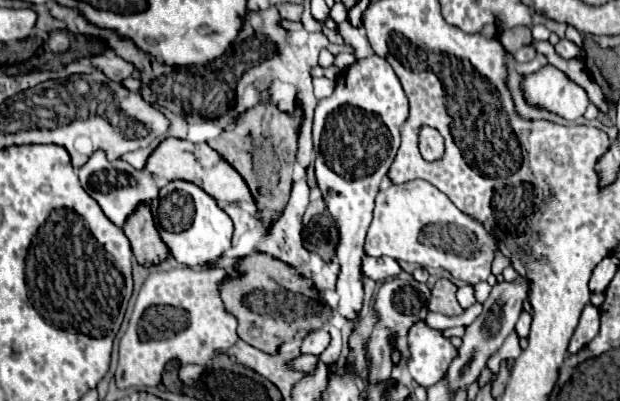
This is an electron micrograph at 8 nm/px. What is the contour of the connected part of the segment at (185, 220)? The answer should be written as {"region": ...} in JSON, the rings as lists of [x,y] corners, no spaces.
{"region":[[[177,180],[169,182],[161,188],[159,206],[155,210],[159,234],[167,244],[173,258],[185,266],[203,266],[215,262],[231,248],[233,222],[231,218],[217,206],[217,202],[193,182]]]}

